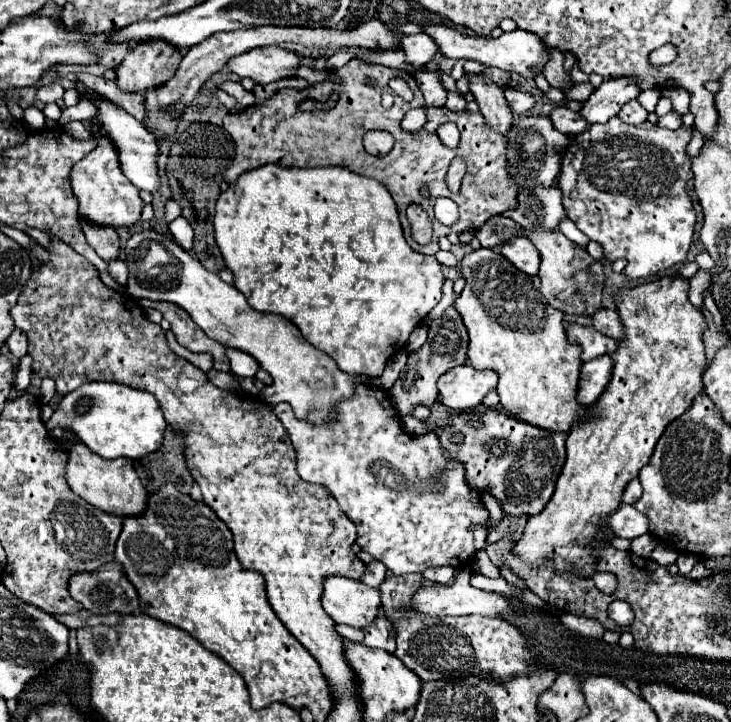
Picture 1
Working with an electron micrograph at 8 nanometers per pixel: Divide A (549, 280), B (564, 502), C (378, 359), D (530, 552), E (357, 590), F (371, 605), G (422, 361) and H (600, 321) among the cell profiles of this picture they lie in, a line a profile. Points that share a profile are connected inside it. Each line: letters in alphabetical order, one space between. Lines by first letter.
A
B D
C
E F
G
H

